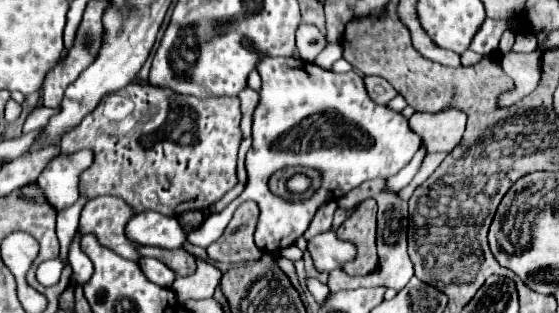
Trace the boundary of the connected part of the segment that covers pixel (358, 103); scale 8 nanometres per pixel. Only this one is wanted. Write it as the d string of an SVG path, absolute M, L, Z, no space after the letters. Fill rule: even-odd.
M264 57L264 59L258 63L258 73L260 73L260 77L262 77L262 89L260 89L260 103L258 103L258 107L256 107L256 111L254 111L254 121L252 121L252 143L254 143L254 147L250 147L248 155L246 155L246 171L248 171L246 187L244 187L244 191L242 191L242 193L240 193L240 195L238 195L238 197L236 197L225 209L219 213L210 214L205 218L198 229L187 236L187 240L194 245L206 248L214 241L217 241L224 233L238 205L240 205L242 201L256 201L256 203L258 203L258 209L260 209L258 227L256 227L256 233L254 233L256 247L262 249L262 251L268 251L268 253L278 253L278 251L282 251L284 247L290 247L290 245L308 229L308 225L310 225L310 221L312 221L316 209L318 209L322 203L346 195L348 191L352 191L354 187L358 187L358 185L364 183L364 181L378 179L378 177L380 177L380 179L388 179L388 177L396 175L396 173L414 157L414 153L420 149L420 137L418 137L416 133L410 131L408 119L404 119L400 113L394 113L394 111L388 109L388 107L376 105L376 103L370 99L370 95L368 95L368 91L366 91L366 87L364 87L364 81L362 81L362 77L360 77L356 71L334 73L334 71L328 71L328 69L318 67L316 63L306 63L306 61L296 59L296 57ZM298 165L300 165L300 167L316 167L316 169L320 169L320 171L322 171L322 187L320 187L310 199L304 199L304 201L294 201L294 203L290 203L290 201L284 201L284 199L280 199L280 197L274 197L274 195L270 193L270 189L268 189L268 177L270 177L274 171L278 171L278 169L284 169L284 167L298 167Z

